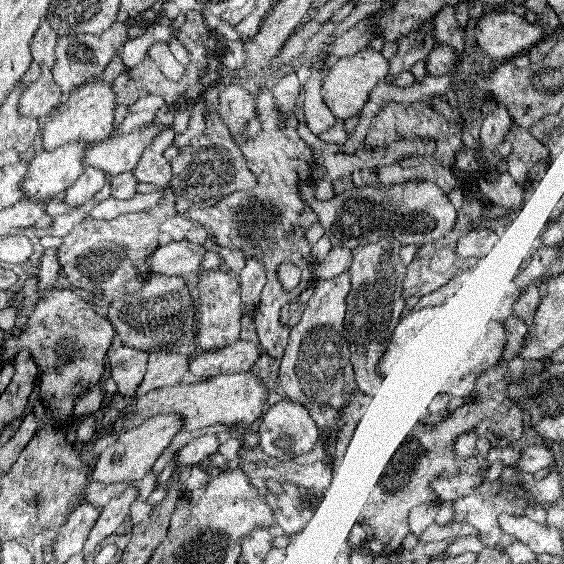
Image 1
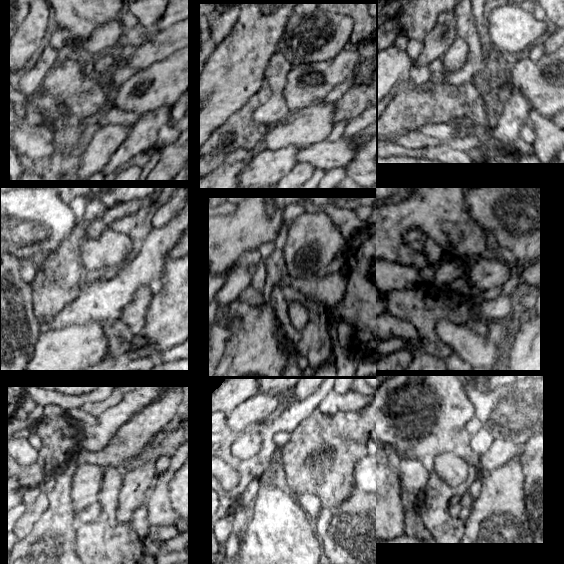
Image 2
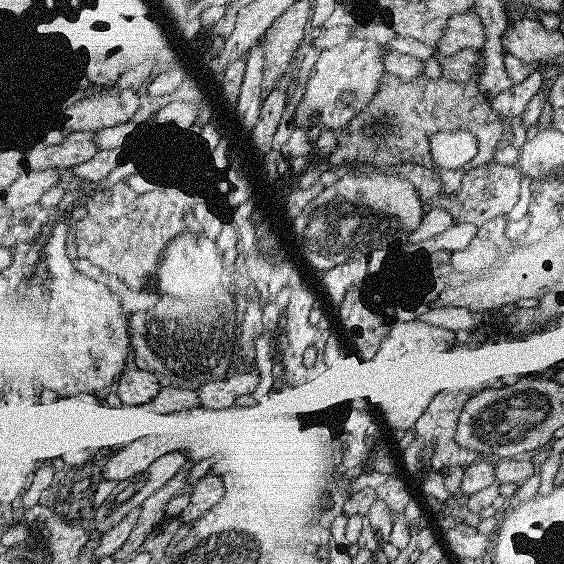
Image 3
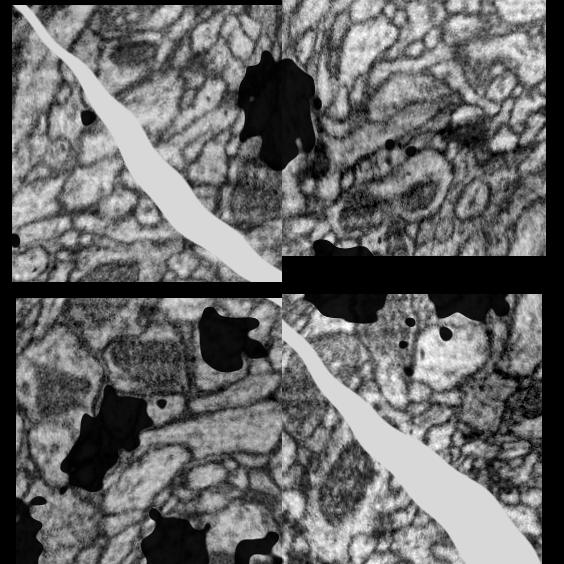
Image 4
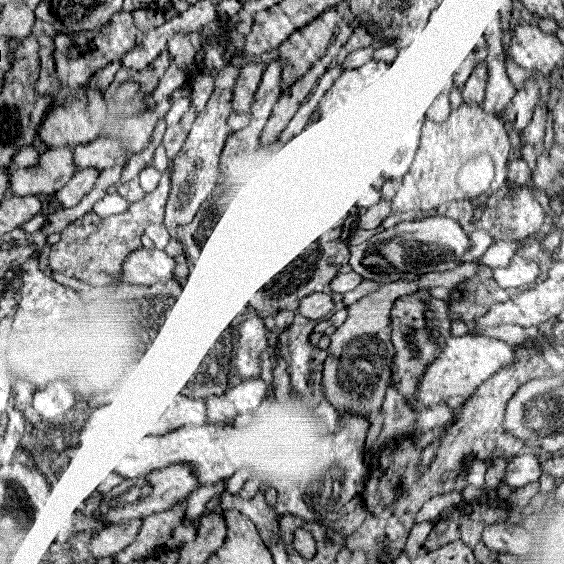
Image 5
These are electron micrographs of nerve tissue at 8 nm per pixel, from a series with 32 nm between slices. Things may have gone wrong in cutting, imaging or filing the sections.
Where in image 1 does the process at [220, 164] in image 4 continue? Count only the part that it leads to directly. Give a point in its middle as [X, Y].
[154, 170]

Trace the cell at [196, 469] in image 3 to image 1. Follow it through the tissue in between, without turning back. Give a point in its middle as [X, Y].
[147, 486]

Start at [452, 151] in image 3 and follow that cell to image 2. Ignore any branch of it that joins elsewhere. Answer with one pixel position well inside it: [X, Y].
[443, 131]

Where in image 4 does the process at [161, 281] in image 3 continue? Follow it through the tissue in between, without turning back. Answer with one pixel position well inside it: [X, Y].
[181, 306]

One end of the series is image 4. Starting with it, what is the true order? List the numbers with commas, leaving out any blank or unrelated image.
4, 1, 2, 5, 3

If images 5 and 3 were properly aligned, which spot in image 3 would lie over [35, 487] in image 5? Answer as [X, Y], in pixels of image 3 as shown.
[55, 526]

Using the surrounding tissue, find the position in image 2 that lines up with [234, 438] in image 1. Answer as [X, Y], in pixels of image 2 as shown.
[261, 267]

